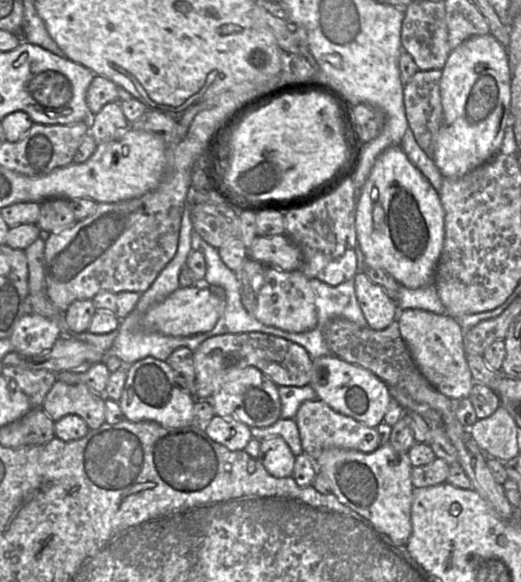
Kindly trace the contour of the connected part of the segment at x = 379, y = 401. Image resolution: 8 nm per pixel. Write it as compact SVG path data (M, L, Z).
M335 355L313 359L309 385L314 389L318 398L333 410L370 428L377 428L384 421L384 416L392 401L389 386L385 382L369 370L348 363Z

